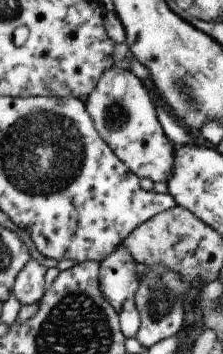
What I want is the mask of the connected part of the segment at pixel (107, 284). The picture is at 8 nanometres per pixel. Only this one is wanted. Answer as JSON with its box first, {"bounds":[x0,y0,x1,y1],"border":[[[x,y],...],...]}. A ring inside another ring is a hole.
{"bounds":[101,245,141,338],"border":[[[124,245],[101,261],[101,288],[106,299],[118,310],[121,328],[127,338],[136,337],[141,328],[137,293],[141,285],[138,261]]]}

